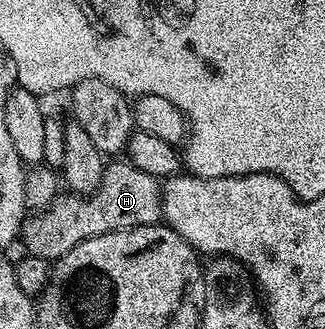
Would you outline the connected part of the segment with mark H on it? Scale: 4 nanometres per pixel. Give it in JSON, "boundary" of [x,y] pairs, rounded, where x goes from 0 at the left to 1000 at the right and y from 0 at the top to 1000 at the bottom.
{"boundary":[[[351,483],[314,523],[308,568],[289,587],[191,593],[126,644],[95,644],[68,678],[62,729],[83,745],[89,778],[175,799],[234,739],[258,739],[258,726],[372,696],[483,684],[498,669],[489,541],[431,520],[397,486]]]}

